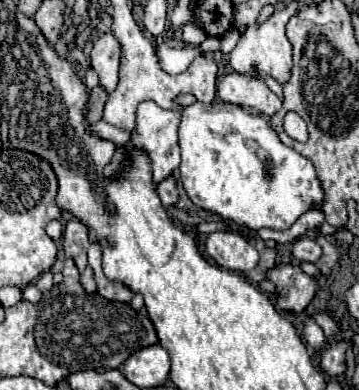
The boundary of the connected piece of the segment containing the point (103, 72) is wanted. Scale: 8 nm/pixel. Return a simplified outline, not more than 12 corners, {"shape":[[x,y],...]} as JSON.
{"shape":[[104,33],[92,47],[90,65],[112,93],[118,83],[120,43]]}

